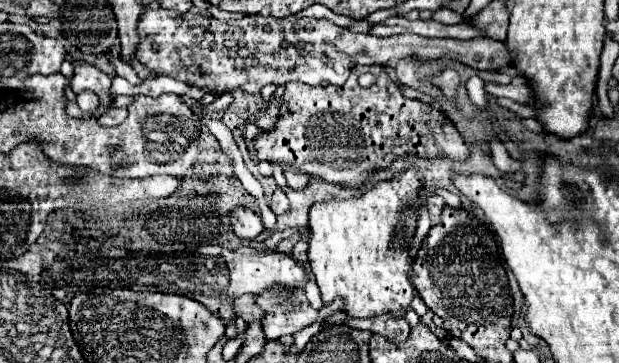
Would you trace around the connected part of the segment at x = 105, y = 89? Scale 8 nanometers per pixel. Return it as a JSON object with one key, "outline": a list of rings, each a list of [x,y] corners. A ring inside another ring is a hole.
{"outline":[[[74,62],[74,78],[72,78],[72,90],[74,94],[80,94],[84,90],[90,90],[98,96],[98,108],[96,112],[92,114],[96,120],[108,112],[108,108],[112,106],[112,92],[110,92],[110,76],[106,76],[104,72],[100,72],[98,68],[94,66],[88,66],[88,64],[78,64]]]}

